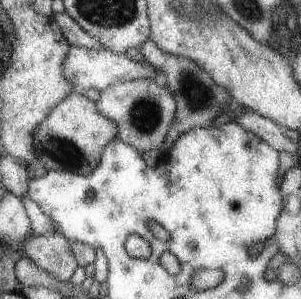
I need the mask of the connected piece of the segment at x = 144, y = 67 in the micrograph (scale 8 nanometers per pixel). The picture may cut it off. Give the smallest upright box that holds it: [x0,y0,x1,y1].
[62,46,159,95]

